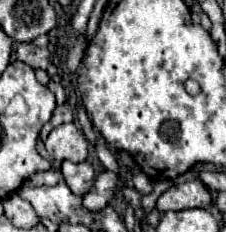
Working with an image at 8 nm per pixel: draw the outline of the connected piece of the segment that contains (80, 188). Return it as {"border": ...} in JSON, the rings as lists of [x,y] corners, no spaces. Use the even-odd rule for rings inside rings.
{"border":[[[64,161],[62,163],[62,175],[70,187],[70,191],[74,195],[86,195],[88,191],[92,191],[94,187],[94,167],[92,163],[84,161],[84,163],[72,163],[72,161]]]}

